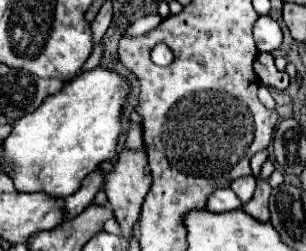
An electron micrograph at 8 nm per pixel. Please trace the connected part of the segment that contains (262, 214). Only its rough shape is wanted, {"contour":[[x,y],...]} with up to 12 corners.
{"contour":[[256,178],[256,192],[242,210],[260,222],[270,220],[266,180]]}

